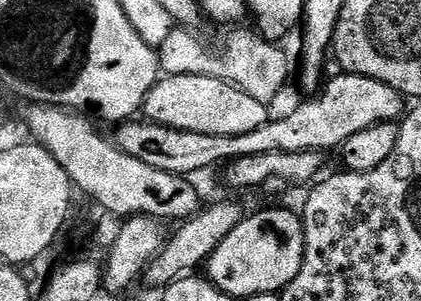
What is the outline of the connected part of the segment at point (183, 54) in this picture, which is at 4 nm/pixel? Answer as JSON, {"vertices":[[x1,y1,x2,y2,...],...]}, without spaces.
{"vertices":[[177,26,157,50,159,69,167,76,211,76,245,90,257,101,272,105,289,76,289,60,276,43,258,34,239,34,221,50,211,52,190,29]]}

